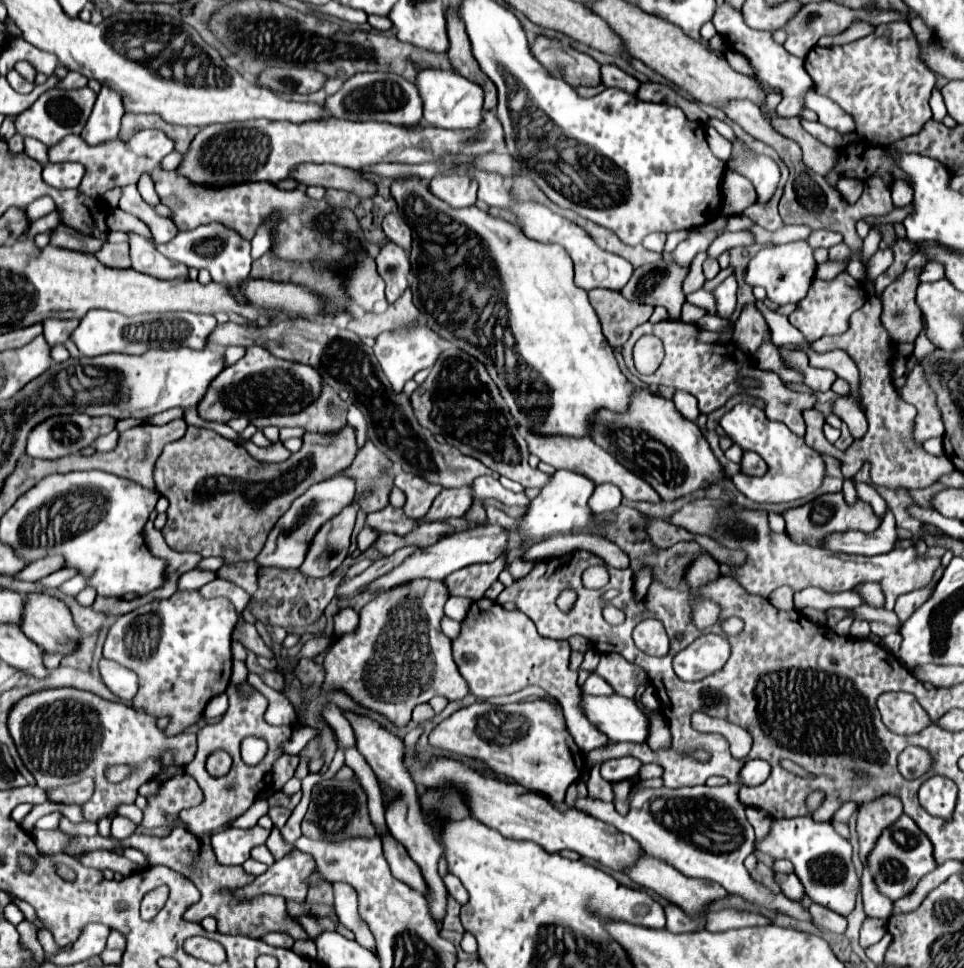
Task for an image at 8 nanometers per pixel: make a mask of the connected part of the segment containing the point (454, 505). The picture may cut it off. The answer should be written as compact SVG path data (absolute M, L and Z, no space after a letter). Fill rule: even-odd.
M471 484L469 486L461 486L461 488L449 488L449 490L441 490L439 496L435 498L429 514L423 518L425 522L431 520L445 520L449 516L457 516L461 518L469 506L471 506L473 498L471 498Z

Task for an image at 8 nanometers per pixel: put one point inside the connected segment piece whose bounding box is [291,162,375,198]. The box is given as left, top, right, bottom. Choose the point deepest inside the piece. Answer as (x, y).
(327, 175)

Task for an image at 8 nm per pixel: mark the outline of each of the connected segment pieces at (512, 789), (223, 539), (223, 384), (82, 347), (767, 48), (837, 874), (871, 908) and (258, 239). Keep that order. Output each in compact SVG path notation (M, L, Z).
M405 756L407 770L411 770L411 778L417 786L439 786L439 782L463 782L467 786L467 802L471 802L471 816L481 824L499 830L503 836L513 840L533 840L543 846L547 852L561 852L565 848L577 850L583 858L597 860L613 870L623 870L623 866L633 864L641 846L627 834L615 830L615 826L605 824L581 810L567 806L565 802L551 802L551 798L543 798L541 794L529 792L519 784L499 782L495 778L487 778L477 770L467 770L461 760L451 756L439 756L429 764L423 764L419 756Z
M189 426L185 436L167 444L155 464L155 486L167 496L167 524L161 534L175 552L197 552L219 556L221 544L229 544L229 562L253 560L263 548L275 522L289 510L291 502L311 484L343 472L357 454L351 426L339 434L303 434L303 446L281 464L261 464L247 450L213 430Z
M249 346L241 360L225 368L211 382L207 394L197 406L197 412L201 418L215 422L225 422L241 416L247 420L255 420L273 414L297 414L299 410L305 410L307 404L315 402L321 388L323 384L319 372L315 372L313 366L287 362L271 356L261 346Z
M91 310L83 316L79 326L73 330L71 338L77 344L79 352L85 356L101 356L109 352L143 354L151 348L179 348L179 346L203 350L215 326L217 320L197 318L193 314L183 314L181 318L169 318L169 314L143 314L127 318L109 310Z
M723 4L717 8L715 16L713 16L713 24L717 28L717 32L727 40L727 44L737 50L739 54L747 56L751 66L757 70L757 76L763 78L769 86L779 88L785 98L787 98L787 108L777 108L777 114L783 118L791 118L791 116L799 116L801 108L803 108L803 96L805 90L809 90L811 86L811 78L803 68L803 60L795 58L793 54L789 54L783 46L779 46L773 38L771 32L759 32L759 30L751 30L745 22L741 12L733 10L729 4Z
M809 816L775 820L769 838L759 844L759 850L771 854L777 860L791 860L795 866L795 874L799 876L805 888L805 894L813 902L843 916L849 916L853 912L859 880L851 862L851 844L841 838L831 824L819 824Z
M867 870L863 872L863 878L861 878L861 892L863 892L863 904L865 904L867 916L883 918L883 920L887 920L891 916L893 902L887 896L877 892L877 888L875 888Z
M267 224L257 230L255 238L251 240L251 248L253 248L253 250L251 250L253 260L261 258L261 256L271 248L271 230L267 230Z

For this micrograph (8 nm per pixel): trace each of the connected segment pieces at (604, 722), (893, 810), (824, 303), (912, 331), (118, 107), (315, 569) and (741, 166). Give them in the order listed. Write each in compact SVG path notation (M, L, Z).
M581 692L581 706L587 720L615 742L645 742L647 740L647 716L635 706L633 700L611 694L591 696Z
M883 794L875 802L865 802L857 808L857 836L859 836L859 854L865 862L867 854L871 852L875 840L879 838L881 830L891 826L903 814L899 806L899 798L891 794Z
M839 274L833 280L819 280L811 282L809 292L803 300L797 302L797 308L789 314L789 322L809 340L815 342L821 336L835 336L843 334L849 328L849 316L859 310L867 300L867 292L859 280L853 280L849 274Z
M923 268L905 270L883 292L881 322L893 342L915 342L921 332L921 310L915 304L915 290Z
M103 86L93 106L91 118L87 120L87 126L83 128L81 138L91 146L117 138L123 114L125 110L123 110L121 96L115 90Z
M357 502L347 506L339 516L321 526L313 538L301 572L307 576L329 576L347 556L349 540L357 516Z
M751 150L749 154L743 154L735 164L727 162L727 166L753 182L757 190L757 202L767 202L773 196L779 182L779 166L769 156L761 156Z

